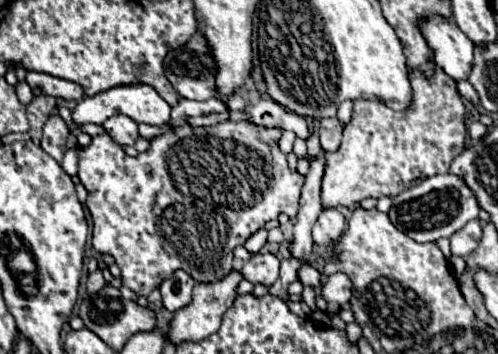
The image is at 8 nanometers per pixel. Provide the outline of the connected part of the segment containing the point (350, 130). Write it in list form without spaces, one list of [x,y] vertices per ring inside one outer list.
[[[436,68],[434,84],[426,84],[420,72],[410,72],[414,90],[412,106],[406,112],[394,112],[382,102],[356,100],[352,120],[344,126],[344,138],[336,152],[326,152],[322,176],[322,208],[358,206],[360,200],[374,196],[396,196],[416,180],[434,174],[446,174],[454,156],[464,150],[464,104],[456,80]]]

